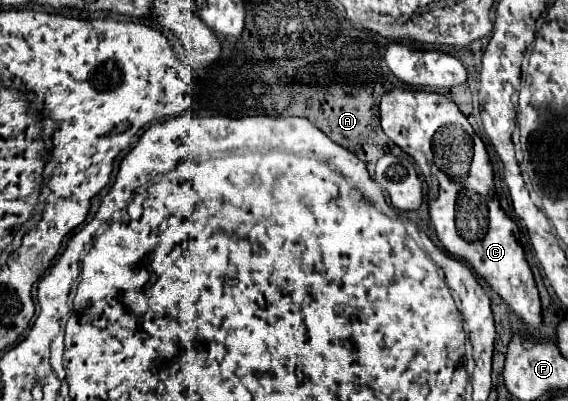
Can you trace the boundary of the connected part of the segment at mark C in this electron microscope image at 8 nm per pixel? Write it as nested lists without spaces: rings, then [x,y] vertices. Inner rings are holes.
[[[394,88],[380,100],[380,122],[384,134],[420,166],[428,184],[430,220],[446,252],[470,264],[526,322],[526,328],[536,334],[542,322],[542,308],[520,231],[494,196],[492,164],[468,118],[444,94]]]

